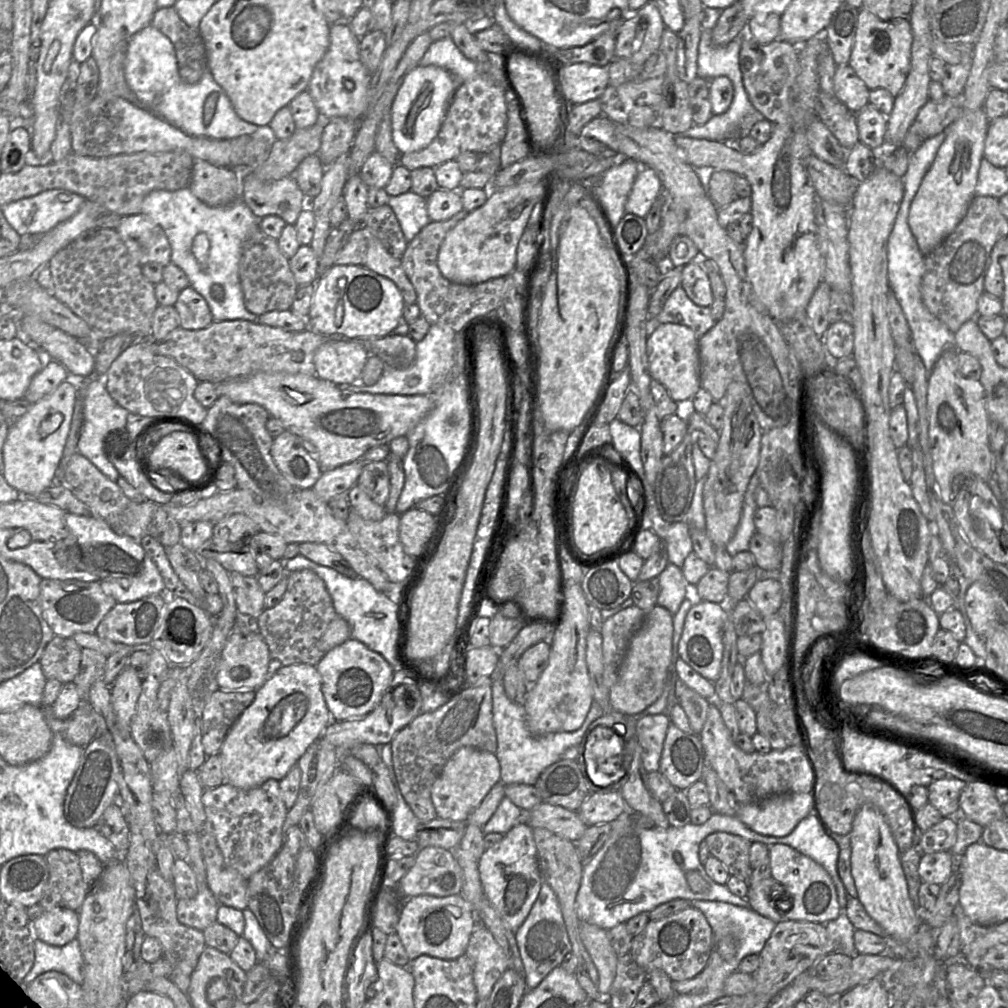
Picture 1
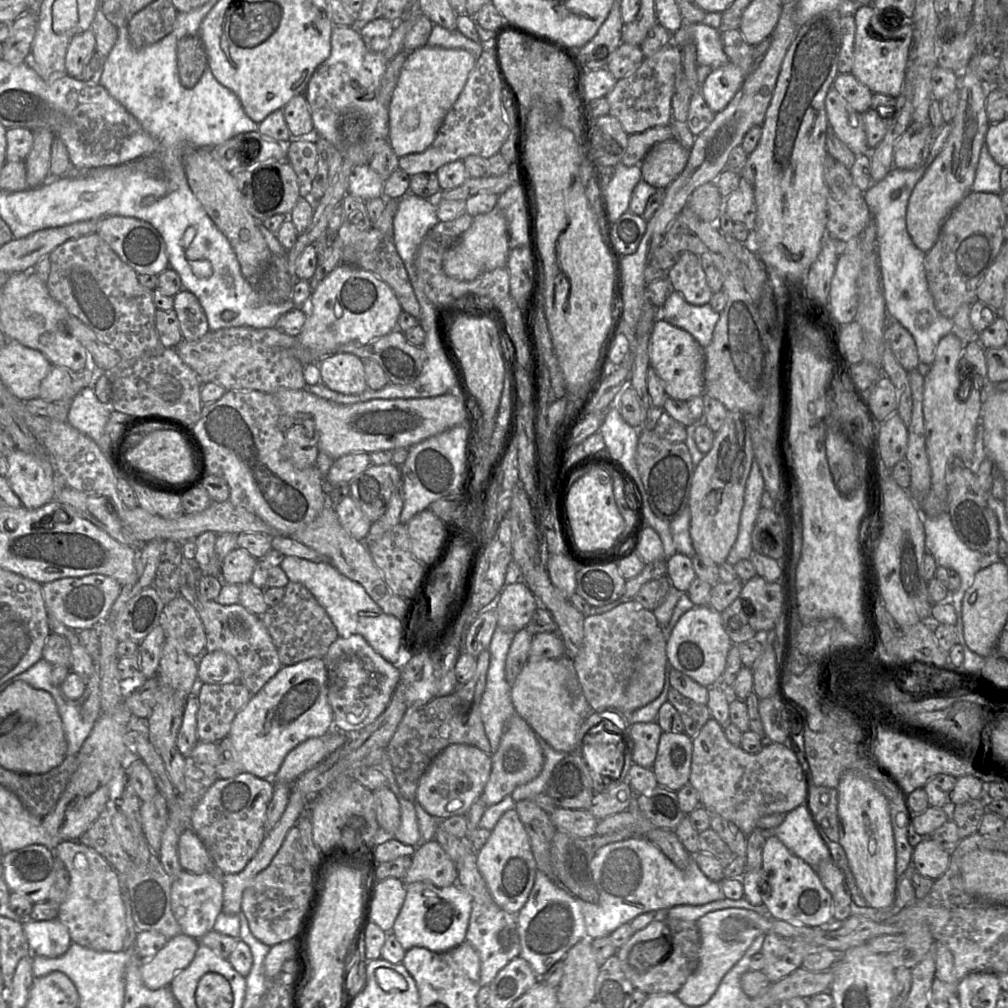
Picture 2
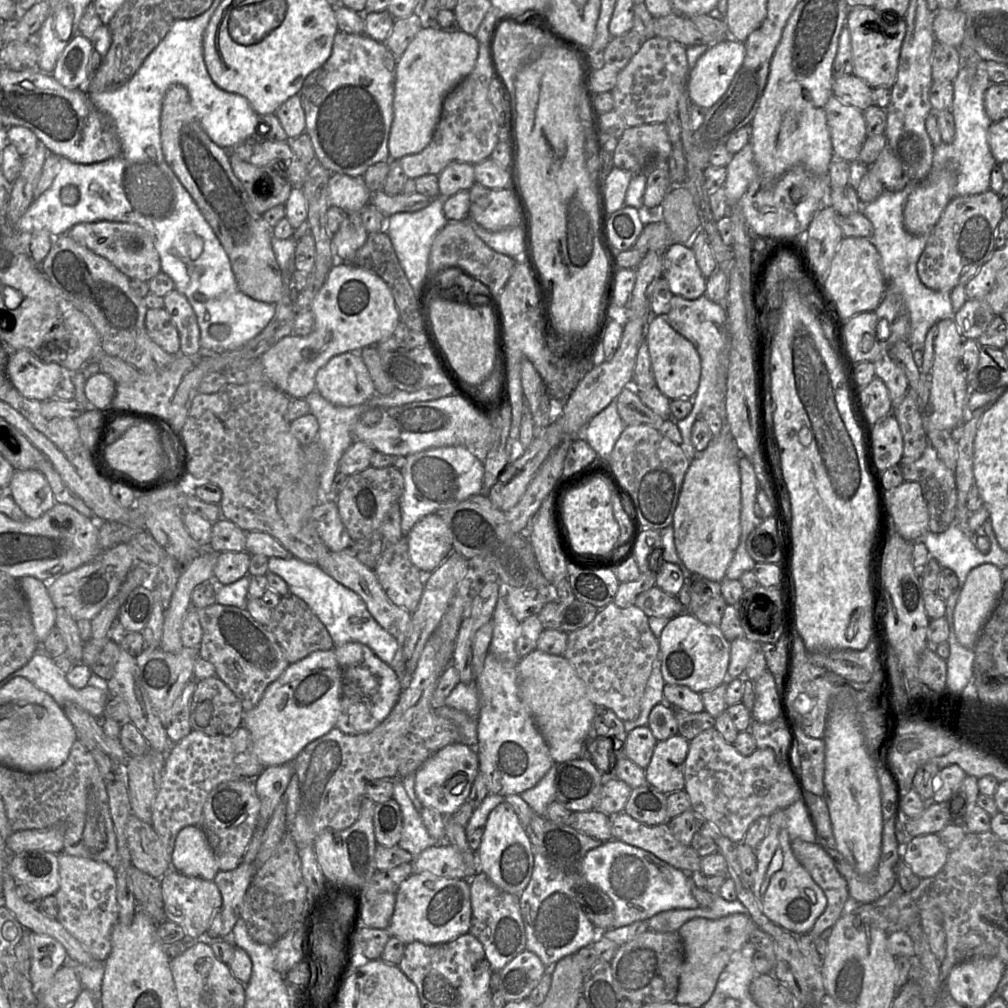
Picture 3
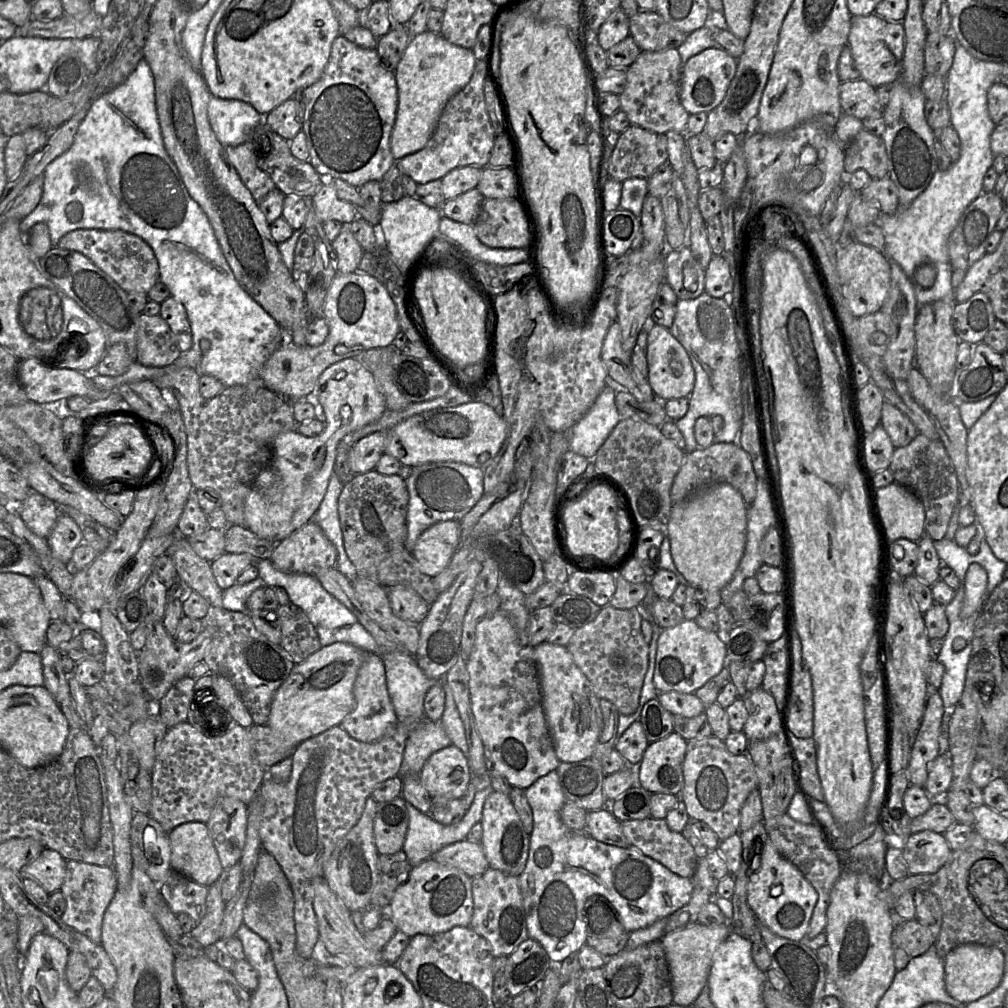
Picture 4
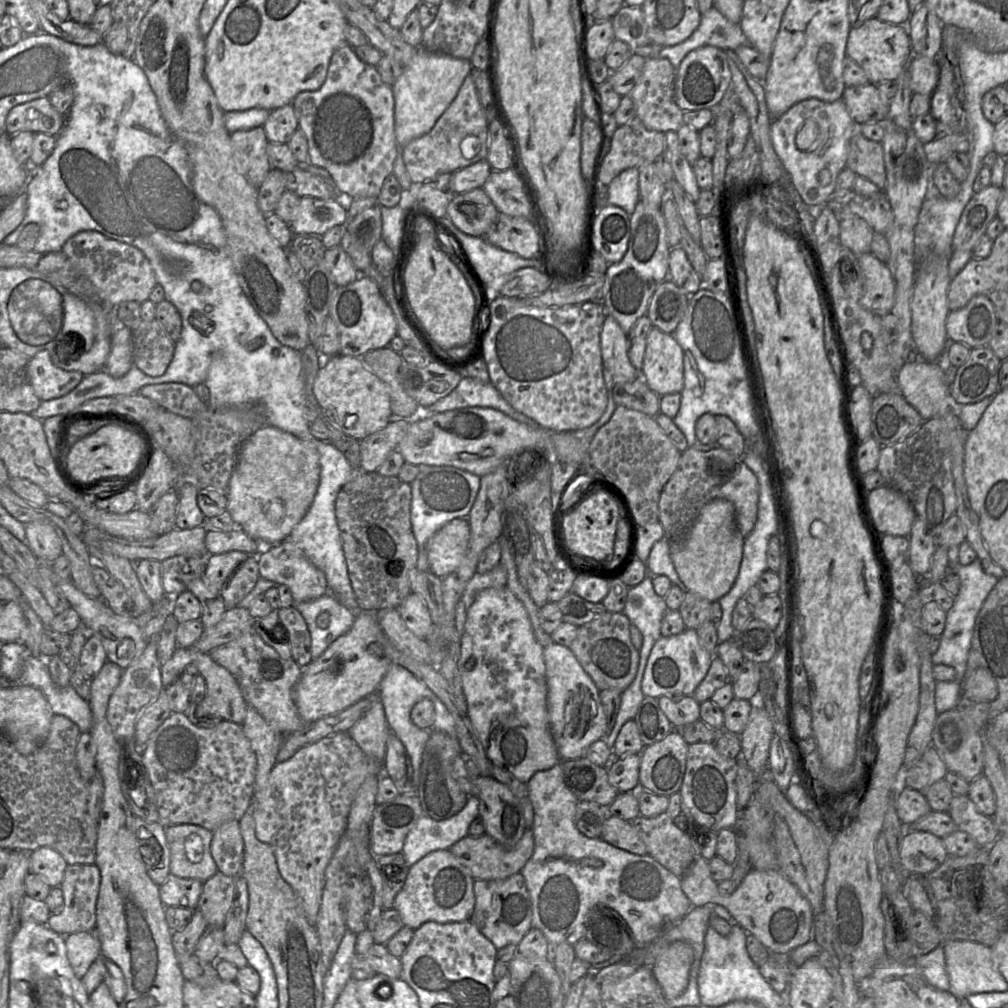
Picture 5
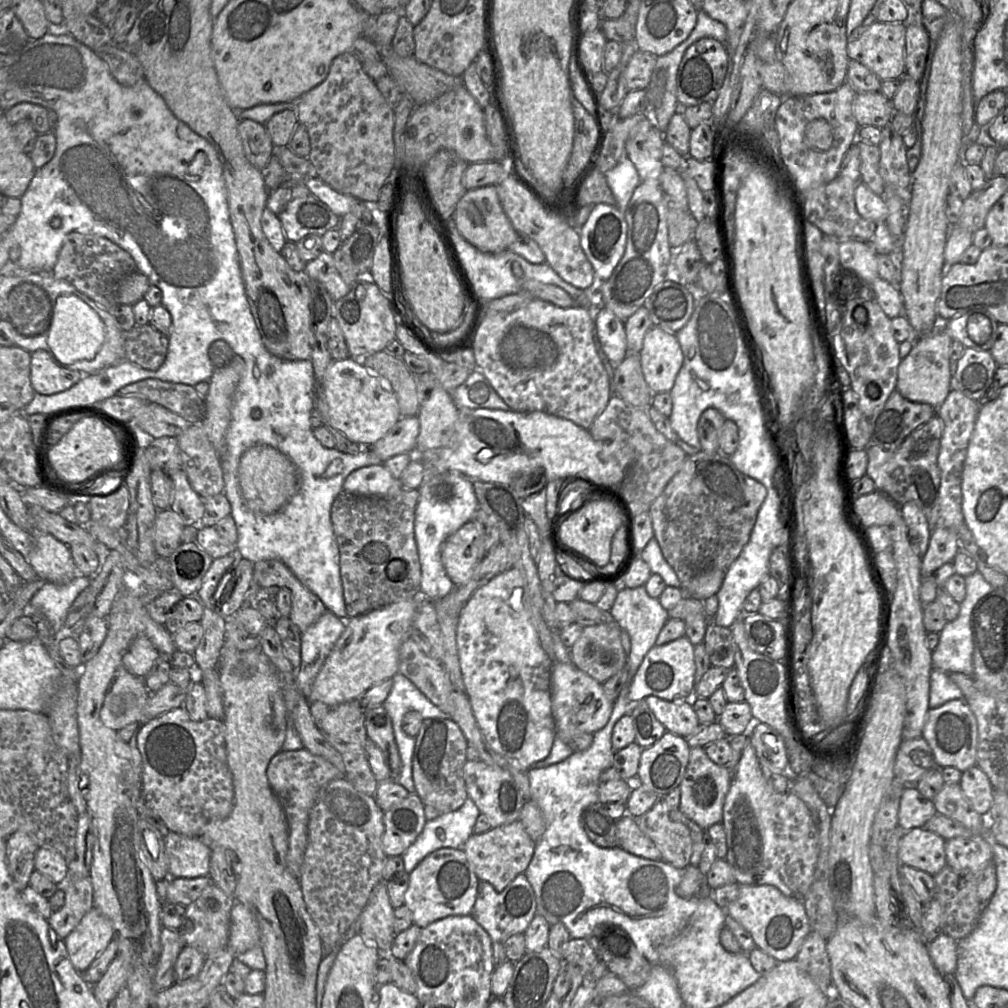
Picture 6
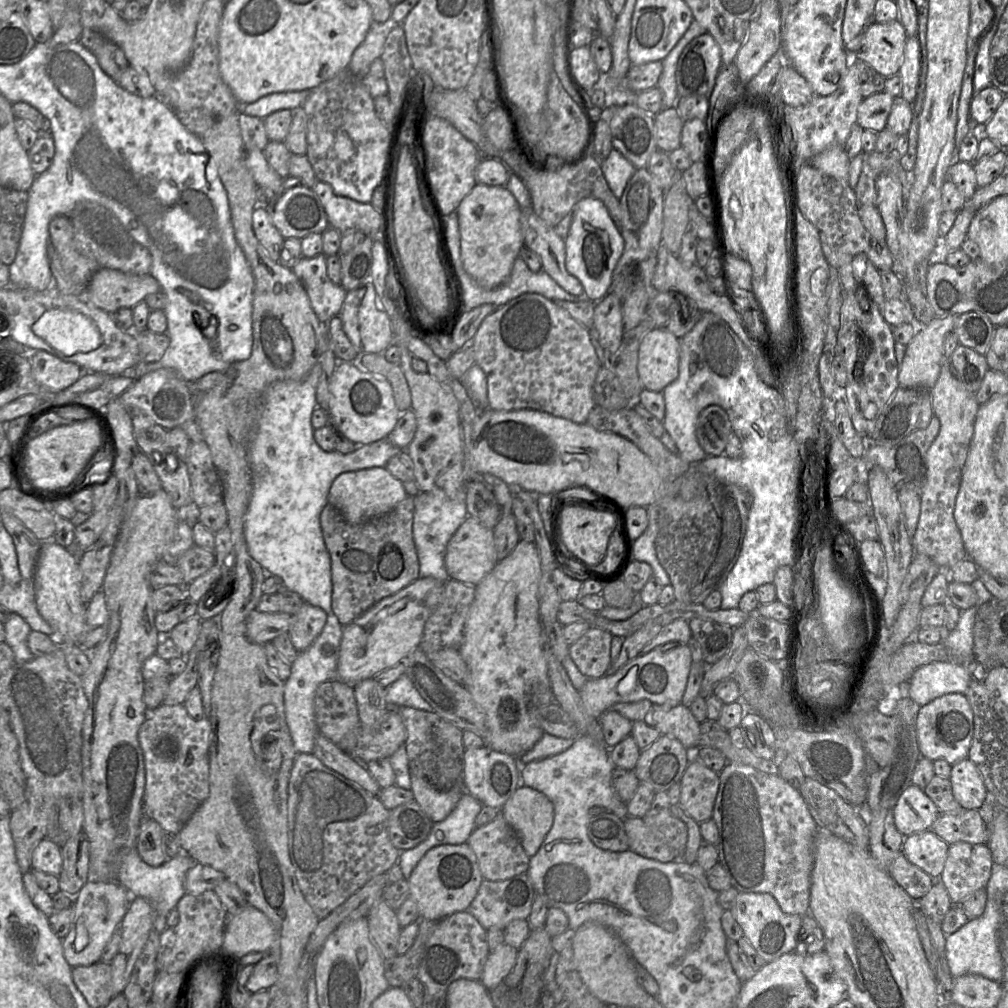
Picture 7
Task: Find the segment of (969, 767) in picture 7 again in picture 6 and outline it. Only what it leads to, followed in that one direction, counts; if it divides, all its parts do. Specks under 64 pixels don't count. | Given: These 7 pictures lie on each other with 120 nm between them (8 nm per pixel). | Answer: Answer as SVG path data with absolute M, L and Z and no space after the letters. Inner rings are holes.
M974 765L962 772L959 785L973 808L987 816L993 803L994 788L986 773Z

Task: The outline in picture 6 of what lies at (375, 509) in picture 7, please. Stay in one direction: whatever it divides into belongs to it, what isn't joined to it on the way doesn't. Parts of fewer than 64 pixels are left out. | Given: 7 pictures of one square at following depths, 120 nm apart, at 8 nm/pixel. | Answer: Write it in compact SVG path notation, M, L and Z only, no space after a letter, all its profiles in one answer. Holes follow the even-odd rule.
M384 464L359 468L343 483L343 491L365 497L394 497L403 488L400 480L394 478Z

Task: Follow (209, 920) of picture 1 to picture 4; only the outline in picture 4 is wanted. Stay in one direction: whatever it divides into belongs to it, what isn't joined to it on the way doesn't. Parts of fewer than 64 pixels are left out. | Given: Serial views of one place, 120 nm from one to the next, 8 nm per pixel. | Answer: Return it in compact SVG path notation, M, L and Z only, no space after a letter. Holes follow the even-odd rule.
M171 869L168 877L159 884L159 891L173 914L186 913L196 923L205 915L208 887Z

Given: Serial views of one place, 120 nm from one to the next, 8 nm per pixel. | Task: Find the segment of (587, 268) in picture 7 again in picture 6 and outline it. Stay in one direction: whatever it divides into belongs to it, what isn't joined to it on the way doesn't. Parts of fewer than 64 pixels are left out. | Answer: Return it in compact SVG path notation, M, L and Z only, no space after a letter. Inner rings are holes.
M599 203L594 205L587 220L579 228L580 245L590 261L595 283L605 282L624 255L627 240L627 223L624 212L617 206Z

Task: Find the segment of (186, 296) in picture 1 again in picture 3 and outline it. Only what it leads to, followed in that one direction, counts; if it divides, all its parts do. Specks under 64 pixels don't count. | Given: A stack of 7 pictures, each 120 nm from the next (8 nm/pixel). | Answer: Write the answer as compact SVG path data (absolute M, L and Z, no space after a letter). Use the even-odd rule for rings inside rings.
M176 289L164 297L165 309L170 314L180 336L180 353L201 356L200 329L197 316L187 298Z

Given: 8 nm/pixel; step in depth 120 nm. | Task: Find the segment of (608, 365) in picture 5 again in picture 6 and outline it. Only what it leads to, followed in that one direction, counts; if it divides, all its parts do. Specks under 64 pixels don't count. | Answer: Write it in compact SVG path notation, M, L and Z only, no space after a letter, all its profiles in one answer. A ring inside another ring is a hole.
M601 305L594 313L594 323L602 350L614 369L628 354L624 322Z

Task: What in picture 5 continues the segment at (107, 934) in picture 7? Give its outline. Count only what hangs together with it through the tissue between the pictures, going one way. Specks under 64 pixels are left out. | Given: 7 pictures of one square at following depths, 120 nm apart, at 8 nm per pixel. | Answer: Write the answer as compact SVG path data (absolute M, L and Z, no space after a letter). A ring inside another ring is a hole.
M96 931L66 935L66 952L75 976L82 979L90 965L101 955L101 944Z

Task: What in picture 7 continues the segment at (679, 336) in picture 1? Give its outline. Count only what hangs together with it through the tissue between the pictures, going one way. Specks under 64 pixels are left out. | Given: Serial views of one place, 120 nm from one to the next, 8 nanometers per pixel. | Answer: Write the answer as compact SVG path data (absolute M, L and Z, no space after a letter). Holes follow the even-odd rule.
M654 327L642 338L637 372L645 389L662 392L679 373L680 343L673 333Z

